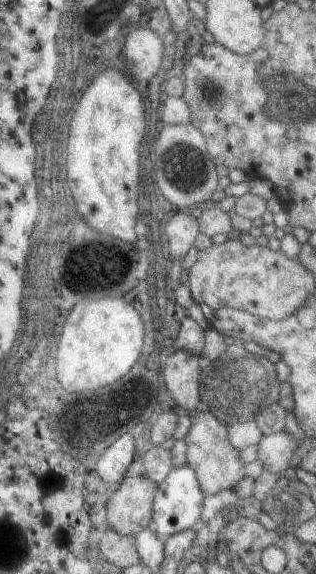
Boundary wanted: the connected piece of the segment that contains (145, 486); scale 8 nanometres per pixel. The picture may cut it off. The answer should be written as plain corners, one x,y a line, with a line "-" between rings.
134,470
121,479
113,496
107,500
107,512
105,522
107,528
114,530
121,536
135,536
138,532
147,528
151,518
152,498
156,483
149,480
140,470

